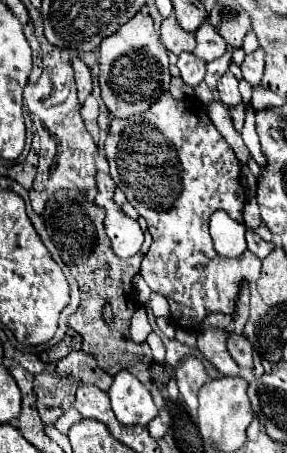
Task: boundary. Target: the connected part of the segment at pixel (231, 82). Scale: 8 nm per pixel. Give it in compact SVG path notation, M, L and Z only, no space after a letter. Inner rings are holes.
M225 72L225 74L219 78L217 92L219 92L223 104L227 104L227 106L241 104L241 94L239 94L239 88L237 88L237 78L235 78L231 72Z

